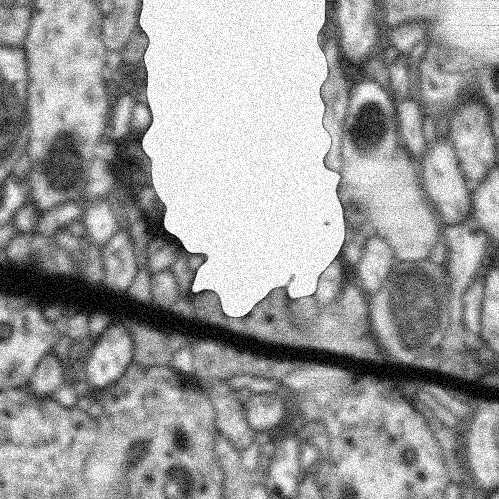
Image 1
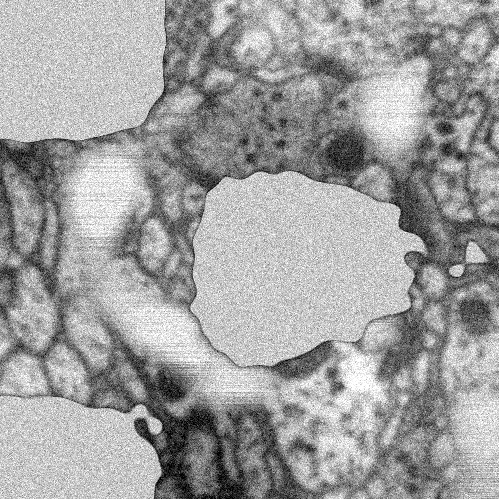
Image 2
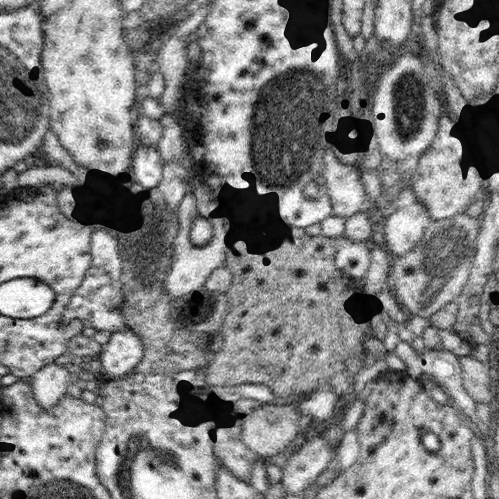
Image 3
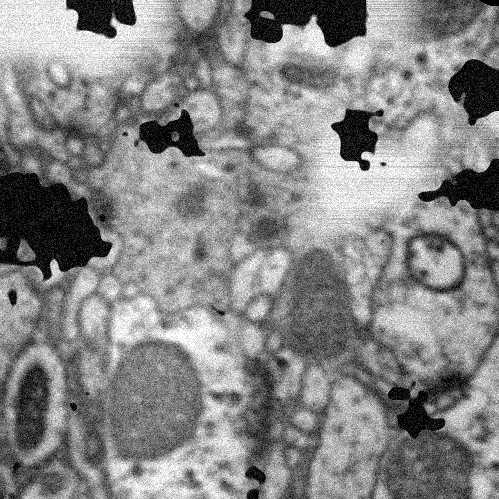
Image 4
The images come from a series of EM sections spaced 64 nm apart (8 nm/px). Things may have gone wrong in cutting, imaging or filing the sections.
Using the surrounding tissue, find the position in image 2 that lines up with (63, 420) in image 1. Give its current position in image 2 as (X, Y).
(450, 17)

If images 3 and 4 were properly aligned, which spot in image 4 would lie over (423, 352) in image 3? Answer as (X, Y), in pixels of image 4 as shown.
(43, 151)

